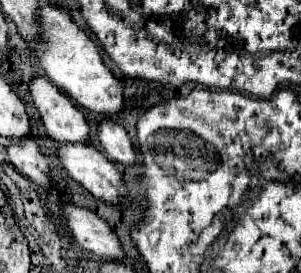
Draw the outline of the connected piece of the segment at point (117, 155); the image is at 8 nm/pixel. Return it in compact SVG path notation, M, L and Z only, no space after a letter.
M110 120L102 122L100 128L98 128L98 136L100 136L102 148L104 148L104 152L110 160L120 162L124 166L138 164L132 140L120 124L112 124Z

